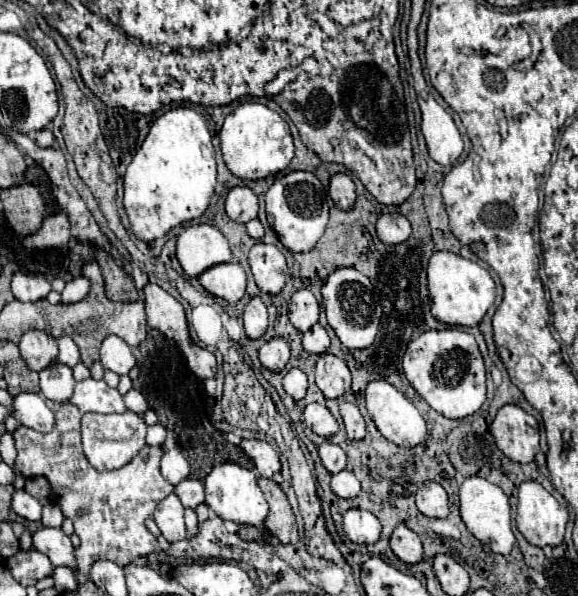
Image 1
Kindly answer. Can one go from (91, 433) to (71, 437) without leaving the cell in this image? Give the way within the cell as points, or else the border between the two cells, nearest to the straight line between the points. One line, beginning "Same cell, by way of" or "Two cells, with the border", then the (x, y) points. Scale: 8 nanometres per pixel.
Two cells, with the border (83, 413), (82, 448), (88, 462), (96, 470), (107, 472), (120, 469), (128, 462), (131, 462), (132, 458), (135, 458), (136, 454), (146, 445)

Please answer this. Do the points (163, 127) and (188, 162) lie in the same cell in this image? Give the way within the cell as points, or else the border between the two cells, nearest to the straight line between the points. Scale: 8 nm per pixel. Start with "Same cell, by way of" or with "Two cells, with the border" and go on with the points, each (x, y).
Same cell, by way of (178, 144)

